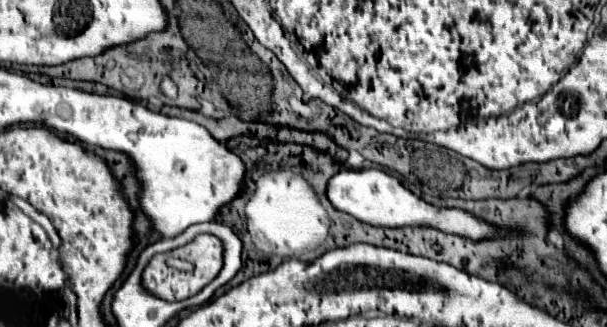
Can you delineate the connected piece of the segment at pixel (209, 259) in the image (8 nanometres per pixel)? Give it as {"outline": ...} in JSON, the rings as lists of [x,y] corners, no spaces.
{"outline":[[[197,235],[191,243],[177,247],[173,251],[155,255],[145,267],[145,287],[167,301],[183,301],[199,293],[207,283],[211,283],[223,267],[223,243],[215,235]]]}

